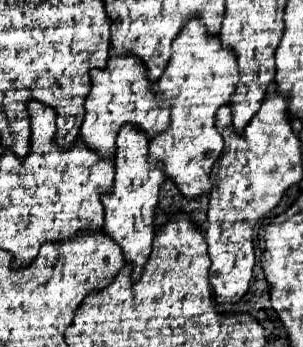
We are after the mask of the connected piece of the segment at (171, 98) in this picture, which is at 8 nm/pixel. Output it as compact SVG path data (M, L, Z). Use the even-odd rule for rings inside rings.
M189 20L173 42L173 56L157 82L157 96L171 110L171 126L149 142L151 164L161 166L187 200L195 200L211 190L209 174L223 152L223 138L205 134L219 134L215 128L215 112L231 102L237 80L235 56L223 50L221 40L209 36L199 20Z

